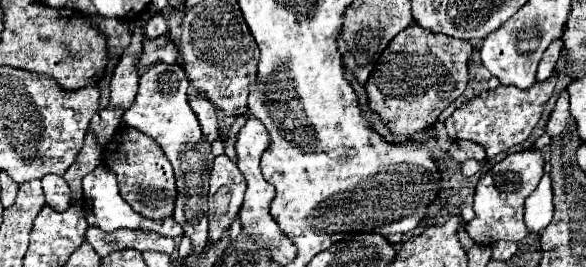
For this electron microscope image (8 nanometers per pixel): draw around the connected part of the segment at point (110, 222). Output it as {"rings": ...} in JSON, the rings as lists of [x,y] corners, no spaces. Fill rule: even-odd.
{"rings":[[[102,164],[84,176],[82,186],[84,186],[84,212],[86,212],[86,220],[90,226],[98,226],[104,232],[114,232],[118,228],[154,230],[162,236],[172,236],[172,238],[180,238],[184,234],[182,226],[172,216],[166,216],[160,220],[150,220],[150,218],[142,218],[138,212],[134,212],[130,208],[130,204],[126,200],[122,200],[122,196],[118,194],[118,182],[116,182],[114,174],[110,174],[110,170],[106,170]]]}

